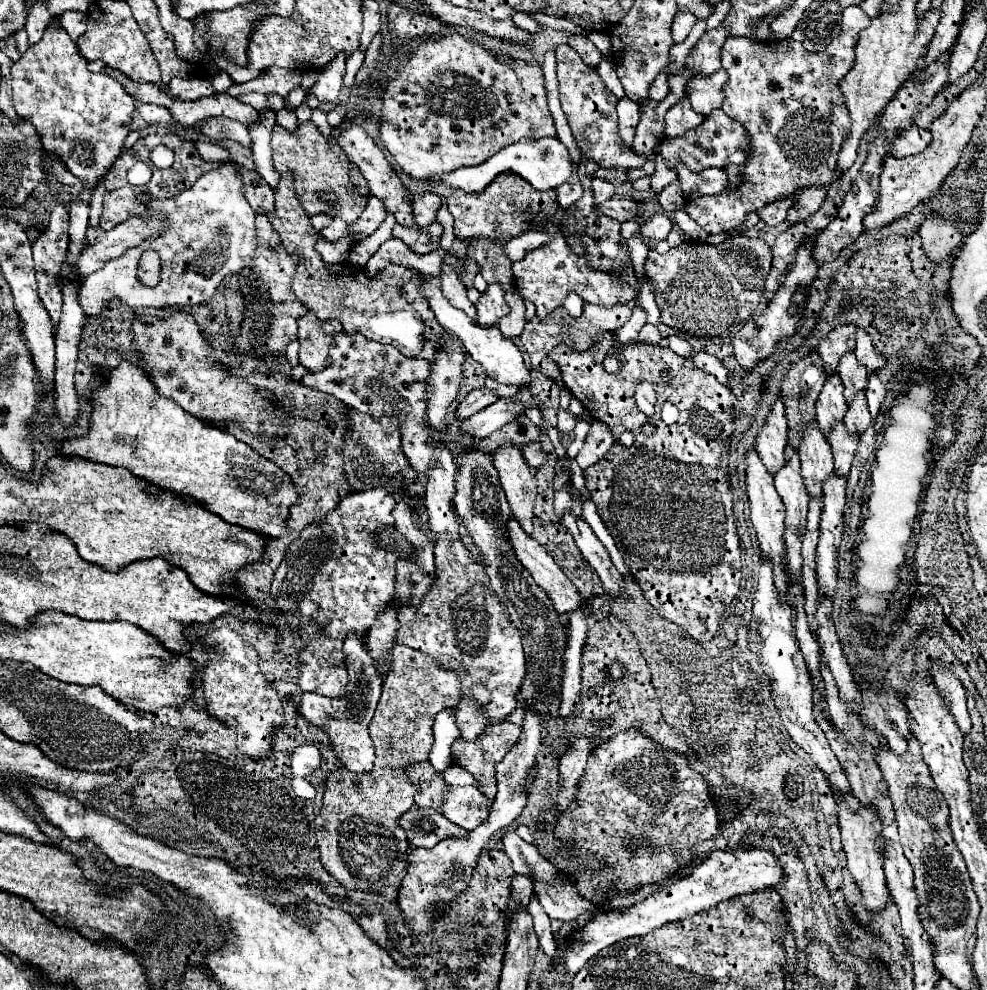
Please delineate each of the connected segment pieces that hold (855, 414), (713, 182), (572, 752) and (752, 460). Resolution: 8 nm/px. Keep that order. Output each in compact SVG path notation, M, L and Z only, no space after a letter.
M859 391L855 395L855 399L849 403L849 409L845 413L845 425L849 427L849 431L865 431L869 421L871 421L871 415L869 415L869 409L867 409L867 399L865 399L865 391Z
M677 163L675 171L677 171L677 177L681 181L685 201L693 201L693 199L703 197L703 195L719 195L729 185L725 169L709 167L707 171L695 173L689 167L685 167L685 163Z
M583 735L573 747L569 747L569 751L561 757L559 763L559 771L561 771L561 779L563 779L563 787L557 799L557 811L563 813L571 807L571 799L577 791L577 779L581 777L583 769L585 769L585 761L587 755L591 753L593 745L589 743L589 739Z
M755 447L745 451L745 483L747 483L747 495L751 503L751 521L757 531L757 539L761 545L761 553L769 555L773 563L773 575L777 583L779 595L785 595L785 573L783 573L783 559L785 559L785 541L783 541L783 519L785 519L785 507L781 503L779 493L773 487L773 475L767 471L767 467L761 463L759 453Z

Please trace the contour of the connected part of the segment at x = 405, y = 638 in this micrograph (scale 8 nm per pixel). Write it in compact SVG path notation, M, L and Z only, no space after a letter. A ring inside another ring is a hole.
M443 449L441 463L433 471L429 471L425 495L425 507L429 513L427 525L433 533L437 533L437 577L419 609L407 609L415 615L407 621L403 615L401 627L397 631L397 645L409 645L413 649L419 649L423 655L437 659L441 667L457 673L461 681L463 695L457 709L453 707L453 713L443 711L435 717L435 743L433 751L429 753L429 761L433 767L437 767L437 771L445 771L451 765L451 745L459 737L459 731L461 739L475 741L483 735L485 727L489 727L491 721L503 723L517 707L521 707L517 695L527 673L527 657L523 653L521 631L513 625L509 613L505 611L505 607L501 607L497 595L493 595L483 565L477 559L473 559L471 551L459 535L459 521L457 513L453 511L455 475L457 465L453 461L453 455L447 449ZM477 683L485 685L485 689L491 695L491 701L483 707L479 707L479 703L469 695L469 689Z

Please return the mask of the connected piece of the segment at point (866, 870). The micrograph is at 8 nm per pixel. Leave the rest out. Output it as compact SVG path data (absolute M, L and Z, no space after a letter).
M837 799L839 807L839 827L841 827L841 841L843 841L843 851L847 855L847 867L849 873L853 875L859 891L861 891L861 905L871 913L877 915L885 909L885 905L891 901L891 889L887 887L885 871L883 871L883 857L885 857L885 837L881 835L881 821L871 807L861 807L857 815Z

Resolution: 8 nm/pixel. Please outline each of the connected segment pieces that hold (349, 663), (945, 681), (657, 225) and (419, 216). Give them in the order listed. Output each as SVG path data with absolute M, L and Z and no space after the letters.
M349 633L345 643L343 643L343 655L345 655L345 667L349 671L349 693L332 699L315 693L305 693L301 701L301 713L305 715L307 721L323 729L331 737L331 745L341 759L341 763L355 773L365 773L373 769L373 741L369 737L369 723L373 719L373 711L377 707L379 695L381 695L381 683L383 679L375 671L371 657L369 657L369 647L367 647L367 633L361 637L359 633Z
M941 665L933 667L933 681L939 687L939 693L943 695L945 705L949 707L951 715L955 717L957 727L961 729L963 735L969 735L971 717L969 717L969 711L967 711L967 691L965 691L965 687L959 683L957 677L943 671Z
M655 213L641 223L641 233L643 237L651 239L651 243L667 239L671 229L673 229L673 221L665 213Z
M409 193L411 195L411 207L413 207L413 219L417 225L429 225L435 221L435 215L441 207L441 197L435 193Z

